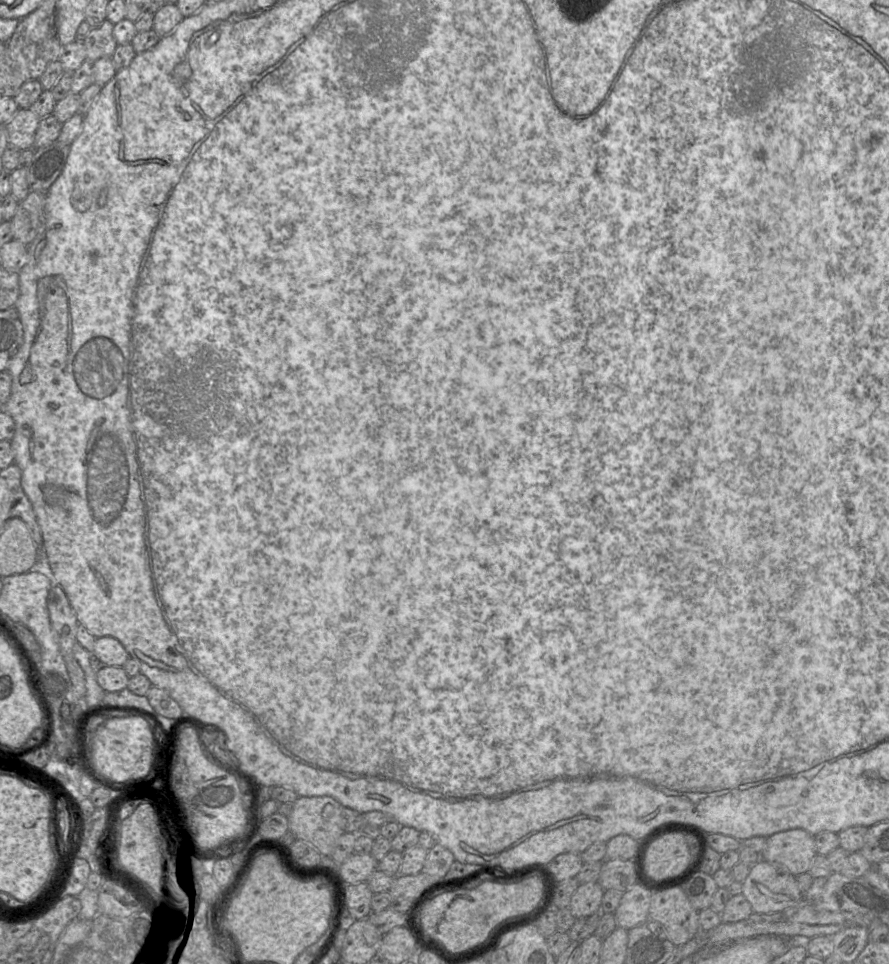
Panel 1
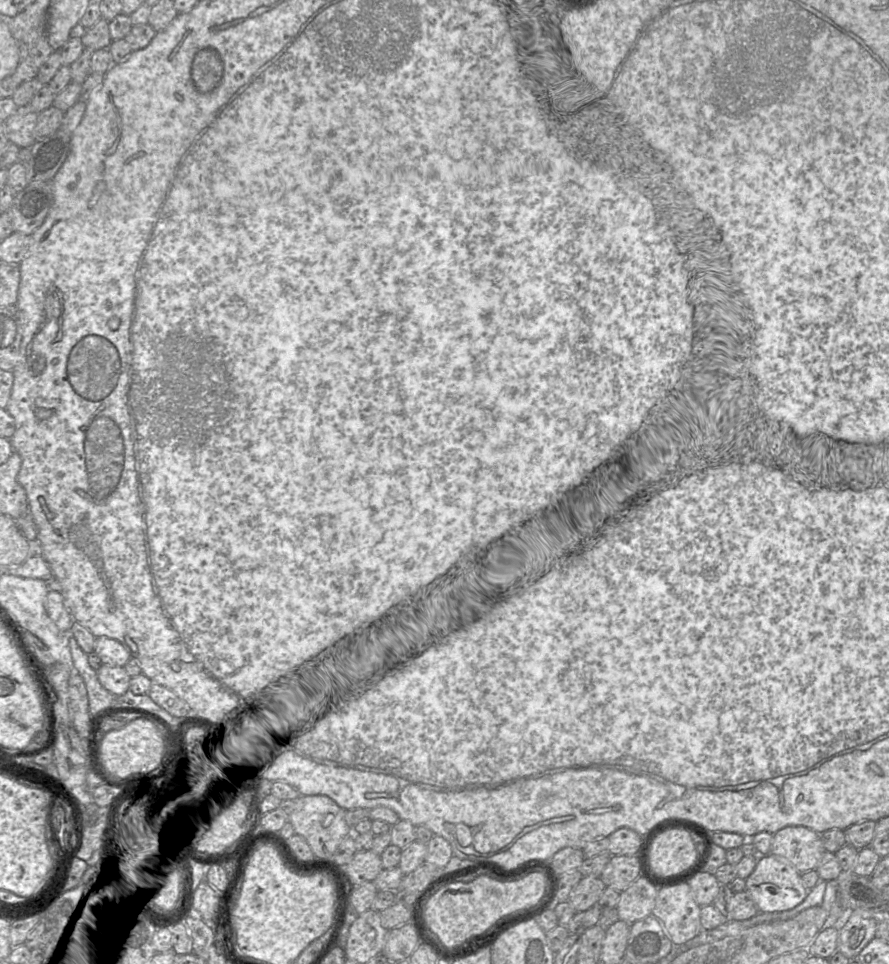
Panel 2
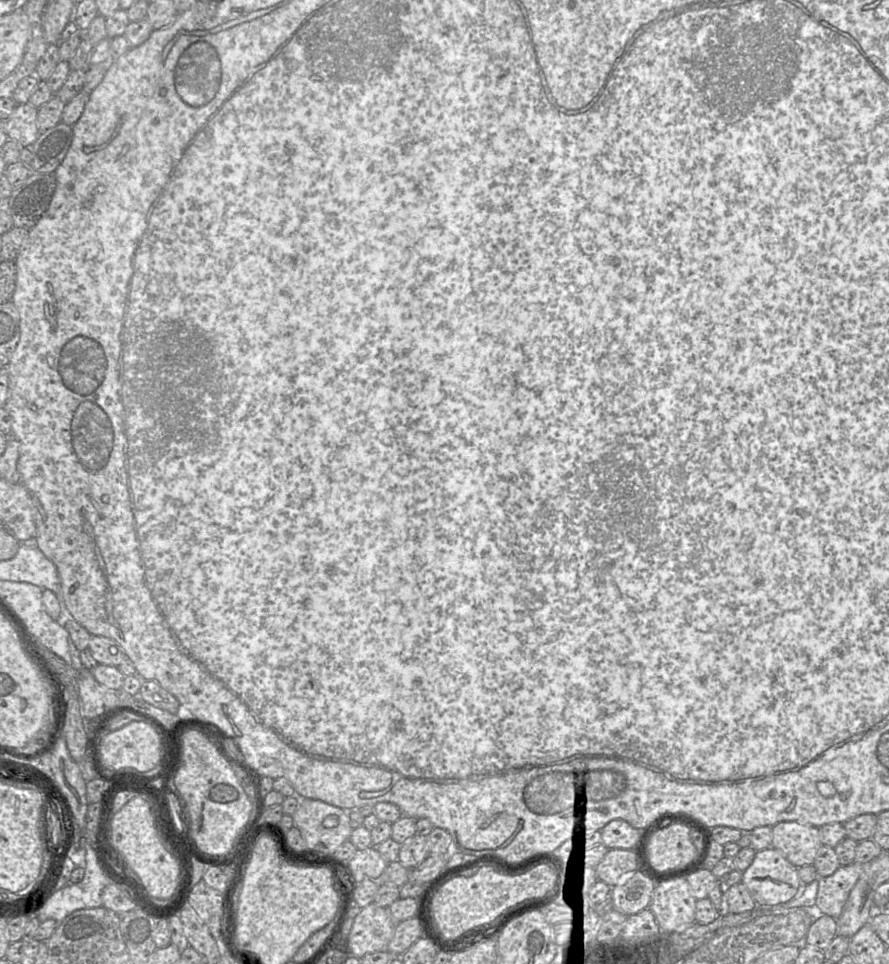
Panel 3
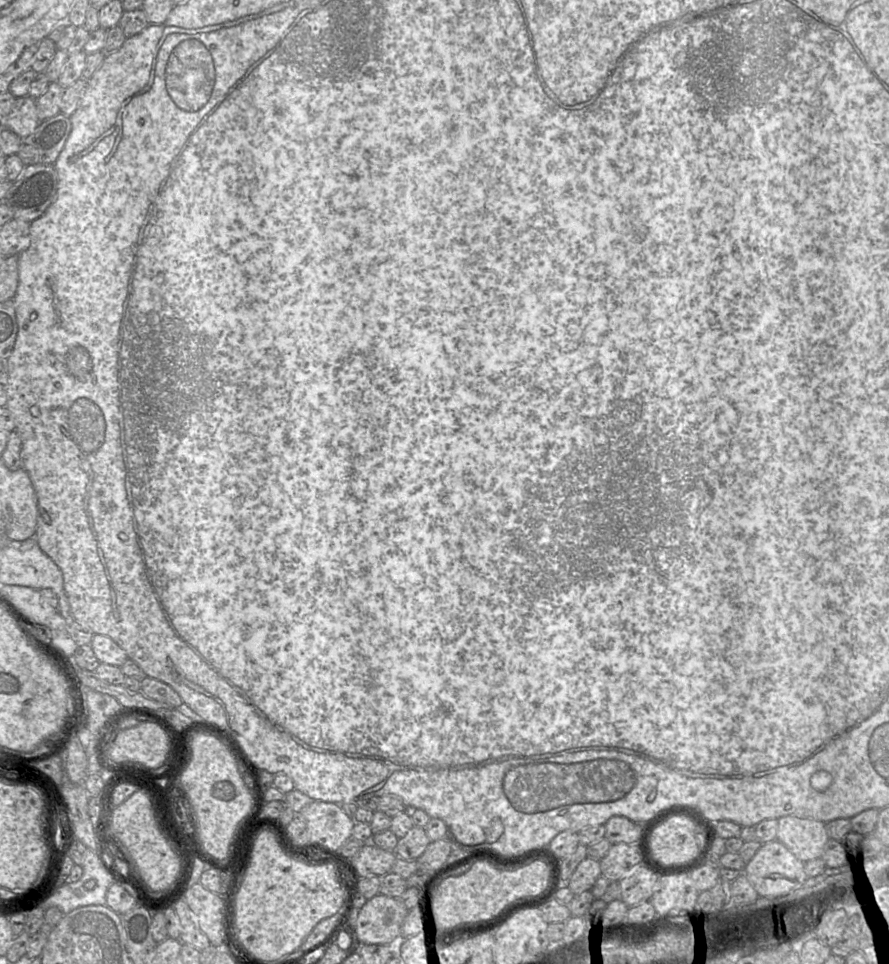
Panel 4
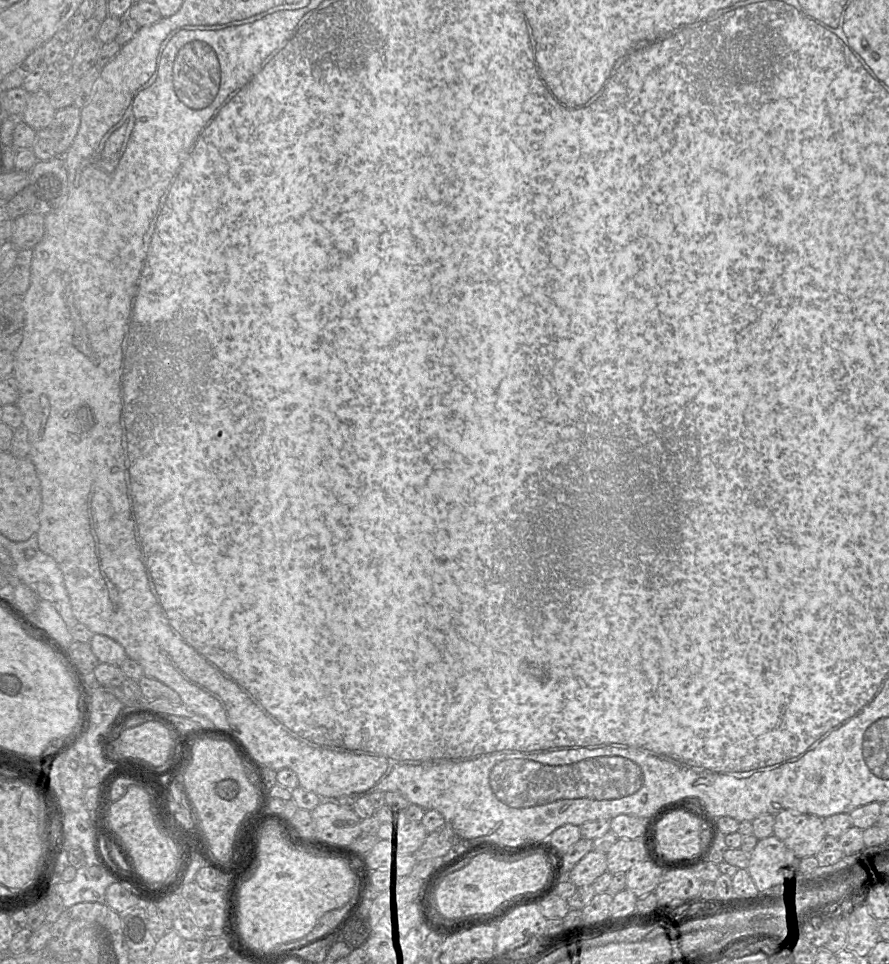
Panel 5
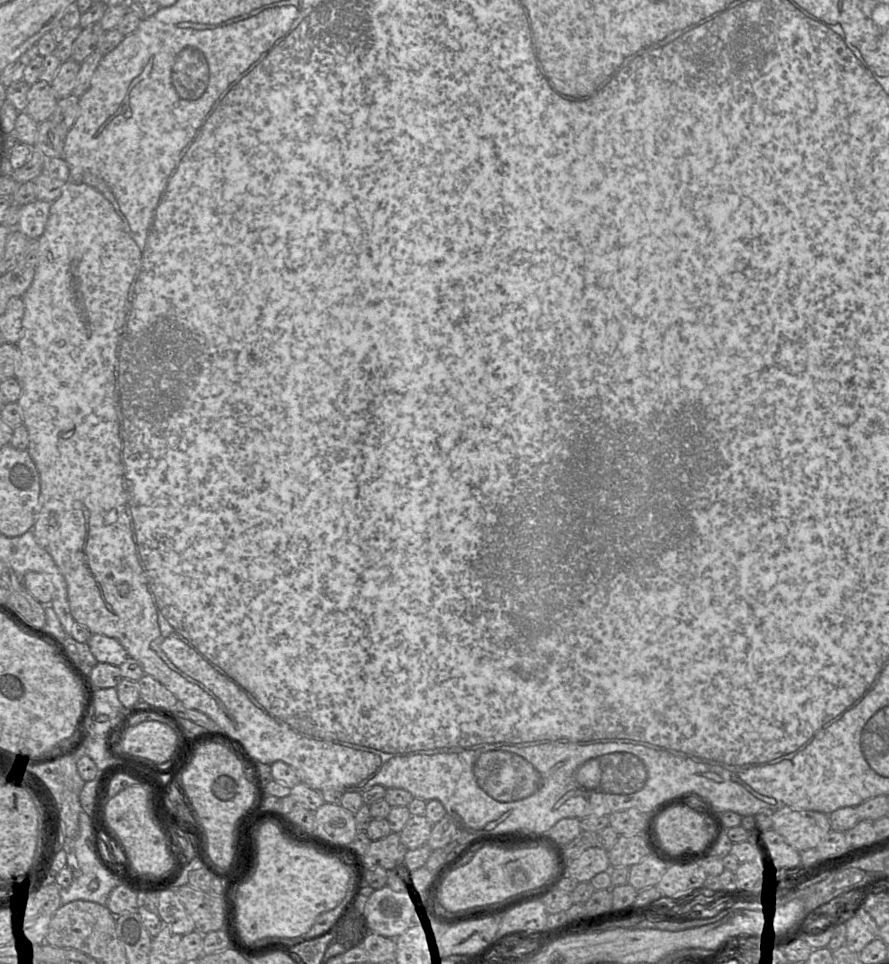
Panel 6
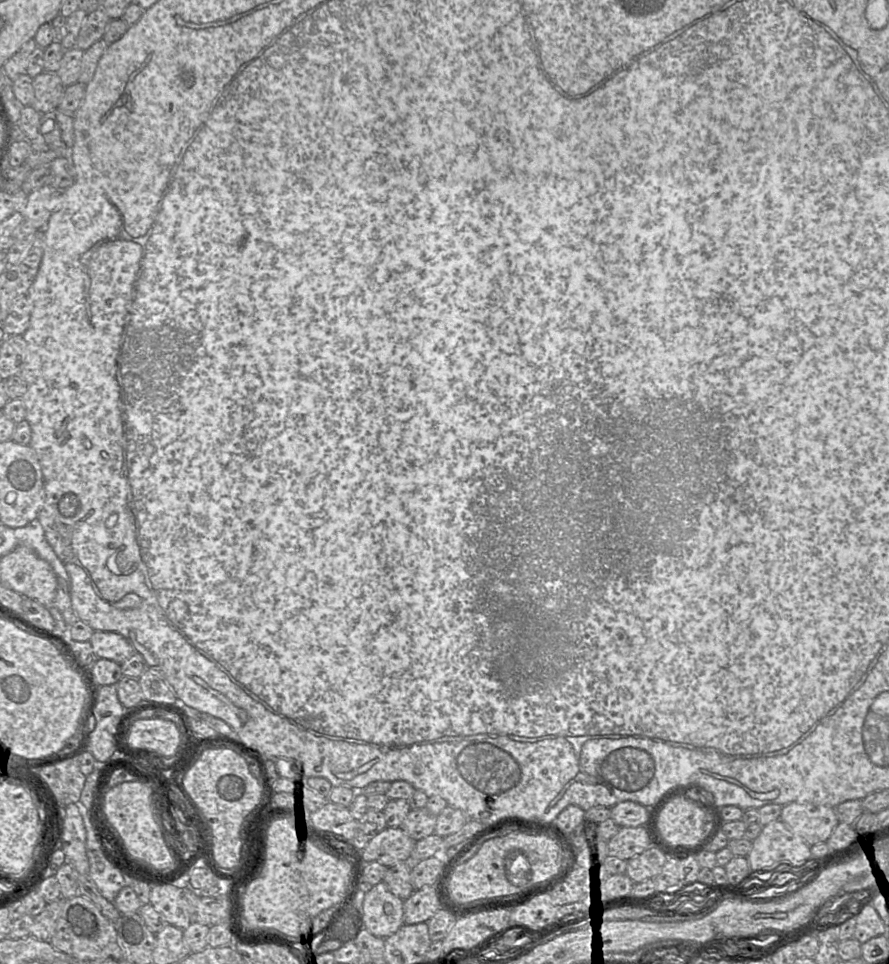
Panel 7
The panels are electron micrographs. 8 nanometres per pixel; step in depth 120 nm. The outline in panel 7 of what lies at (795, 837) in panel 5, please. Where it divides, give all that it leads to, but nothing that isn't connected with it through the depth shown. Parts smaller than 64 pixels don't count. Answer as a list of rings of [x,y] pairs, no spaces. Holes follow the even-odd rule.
[[[798,803],[783,806],[780,820],[809,846],[825,843],[839,823],[833,807]]]

